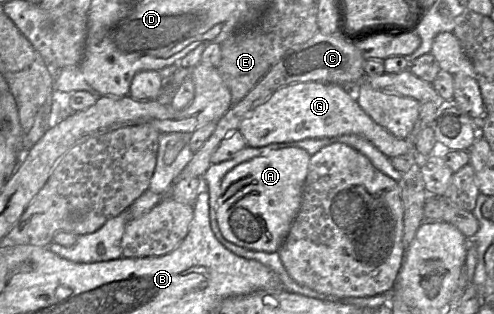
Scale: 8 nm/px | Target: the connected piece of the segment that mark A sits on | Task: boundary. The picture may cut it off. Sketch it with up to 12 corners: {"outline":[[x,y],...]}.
{"outline":[[286,147],[231,169],[222,236],[278,252],[310,157]]}

